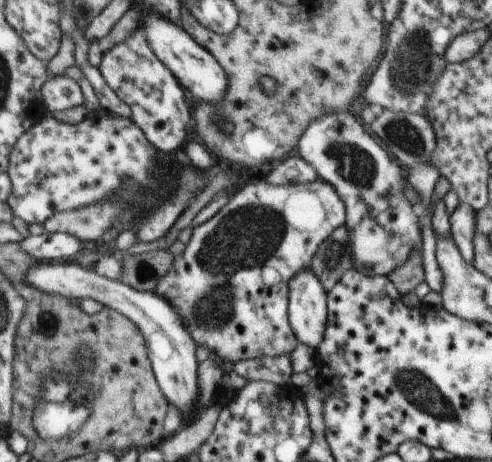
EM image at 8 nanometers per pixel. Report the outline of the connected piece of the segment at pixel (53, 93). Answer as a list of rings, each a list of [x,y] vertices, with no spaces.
[[[59,75],[49,78],[49,81],[43,84],[43,101],[45,107],[52,113],[82,105],[85,97],[75,80]]]

